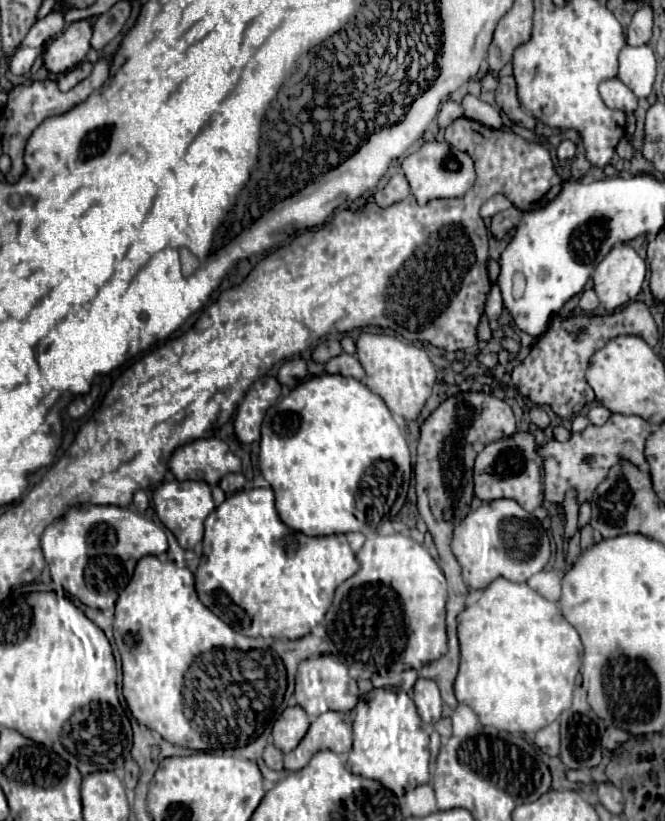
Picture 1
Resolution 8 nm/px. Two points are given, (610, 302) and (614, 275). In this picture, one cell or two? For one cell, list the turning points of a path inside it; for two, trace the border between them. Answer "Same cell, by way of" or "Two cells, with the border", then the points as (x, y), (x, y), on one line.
Same cell, by way of (614, 289)

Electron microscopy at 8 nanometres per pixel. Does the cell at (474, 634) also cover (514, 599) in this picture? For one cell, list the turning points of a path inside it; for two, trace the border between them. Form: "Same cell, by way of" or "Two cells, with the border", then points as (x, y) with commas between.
Same cell, by way of (479, 621), (488, 619)

